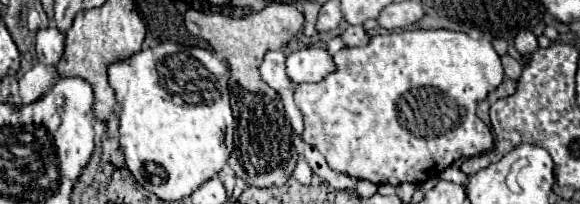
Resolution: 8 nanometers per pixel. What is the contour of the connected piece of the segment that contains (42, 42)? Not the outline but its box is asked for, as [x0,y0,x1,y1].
[36,27,64,65]

